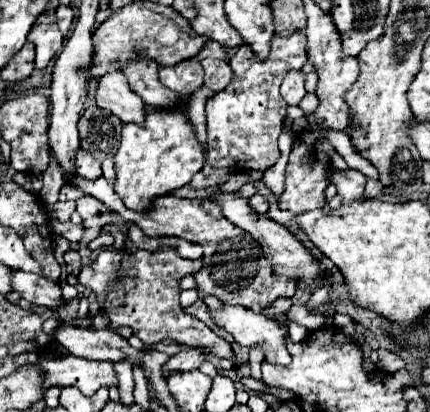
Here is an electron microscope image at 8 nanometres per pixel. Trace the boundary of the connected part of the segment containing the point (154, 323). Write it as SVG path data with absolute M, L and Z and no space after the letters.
M103 250L97 256L97 262L93 266L83 266L79 274L79 282L95 290L101 310L107 312L111 318L111 328L115 330L119 326L129 326L133 334L145 346L151 346L163 338L171 338L173 342L179 342L191 348L197 348L197 346L205 348L217 358L227 358L237 364L231 344L219 338L211 328L207 328L195 316L185 314L181 310L181 304L177 302L181 292L179 288L181 278L197 272L203 260L197 260L197 262L185 260L177 256L175 250L157 250L157 252L137 250L131 256L129 254L131 252L127 250Z

